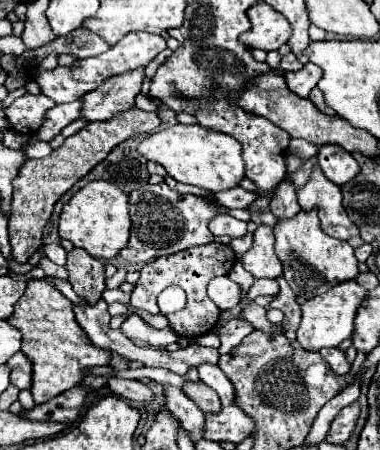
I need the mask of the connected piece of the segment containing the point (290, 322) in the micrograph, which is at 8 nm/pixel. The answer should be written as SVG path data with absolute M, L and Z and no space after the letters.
M280 275L276 280L279 284L280 291L277 299L271 303L271 308L280 309L285 313L285 319L281 323L283 329L293 329L295 331L299 327L299 319L301 319L299 303L295 301L295 295L293 295L293 291L283 275Z

